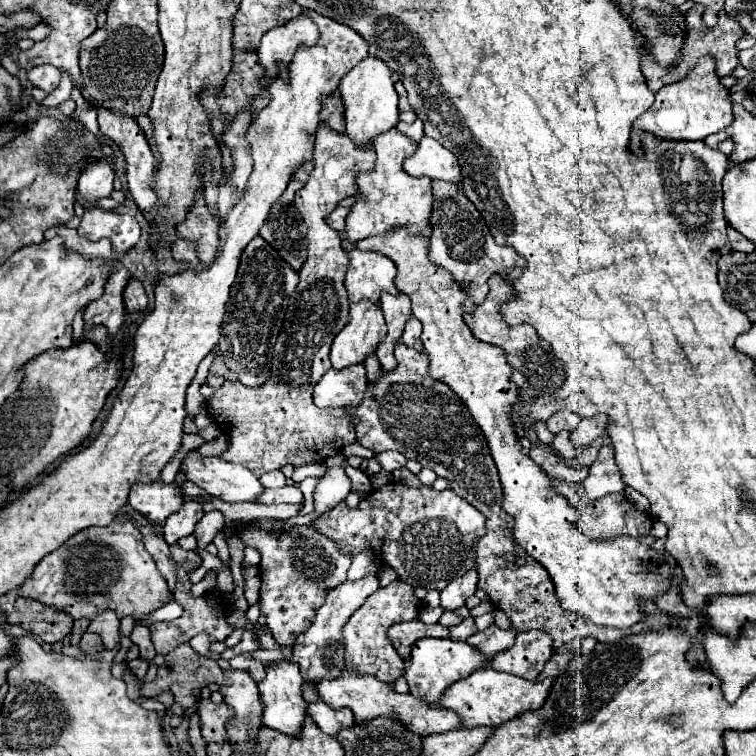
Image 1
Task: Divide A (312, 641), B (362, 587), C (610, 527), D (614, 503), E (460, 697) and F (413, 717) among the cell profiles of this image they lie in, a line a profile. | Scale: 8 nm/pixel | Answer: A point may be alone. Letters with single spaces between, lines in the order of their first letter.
A B
C D
E
F

